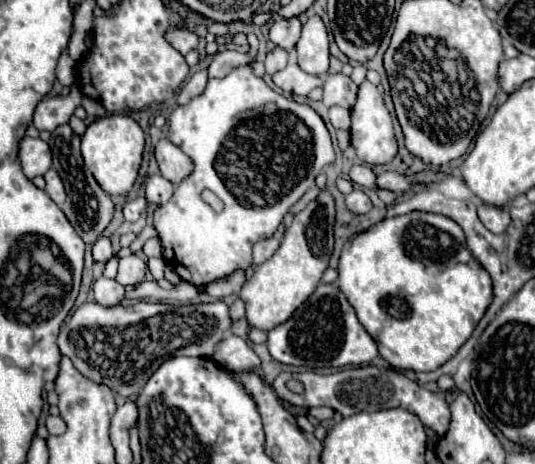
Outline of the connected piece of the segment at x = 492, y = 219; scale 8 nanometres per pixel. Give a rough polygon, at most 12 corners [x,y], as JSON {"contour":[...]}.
{"contour":[[481,204],[479,220],[495,234],[511,222],[507,208]]}

